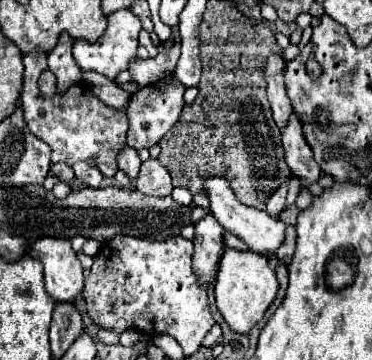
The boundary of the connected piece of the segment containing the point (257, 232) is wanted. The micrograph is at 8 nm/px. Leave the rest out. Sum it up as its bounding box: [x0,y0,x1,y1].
[204,176,286,254]

